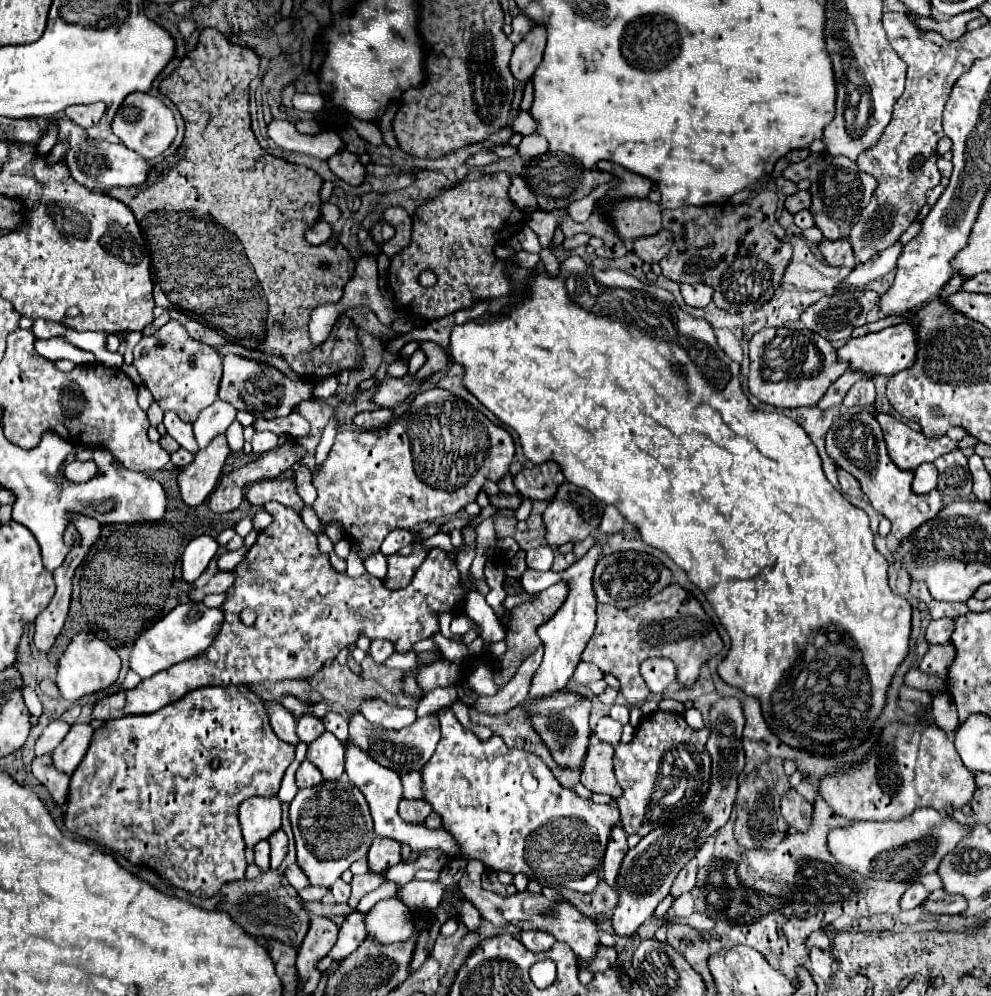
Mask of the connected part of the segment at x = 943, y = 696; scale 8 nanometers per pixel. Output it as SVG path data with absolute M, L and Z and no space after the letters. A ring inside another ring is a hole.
M938 693L934 697L934 703L932 703L932 719L938 727L942 727L942 731L946 731L948 735L954 735L956 733L956 725L954 725L954 719L958 719L956 715L956 707L950 699L948 693Z

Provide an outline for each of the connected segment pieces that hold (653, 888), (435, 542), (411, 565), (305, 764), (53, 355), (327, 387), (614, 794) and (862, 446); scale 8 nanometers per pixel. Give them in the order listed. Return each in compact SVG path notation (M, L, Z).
M724 697L710 709L710 741L706 743L706 751L712 757L712 779L710 791L700 805L690 815L682 819L656 827L640 843L630 849L622 861L616 891L620 895L618 907L612 917L612 925L618 937L630 937L656 909L656 905L670 893L672 881L678 871L696 855L696 851L704 845L708 835L716 833L730 817L732 803L738 791L738 777L744 769L744 749L742 749L742 729L744 729L744 715L738 699Z
M439 532L428 539L424 539L423 547L426 549L440 547L444 552L452 553L455 557L454 561L456 562L458 550L452 545L448 534Z
M416 541L414 543L414 553L410 557L402 557L402 555L388 557L388 573L386 573L388 579L384 577L384 585L388 589L402 589L402 587L406 587L412 581L412 577L414 577L416 569L420 567L420 563L424 561L426 553L428 551L420 549L420 541Z
M302 761L296 771L296 785L298 787L314 787L320 781L322 781L322 773L310 761Z
M38 339L34 343L34 349L40 351L40 355L50 361L60 361L60 359L70 359L72 363L80 365L80 363L90 363L94 361L94 355L88 351L82 351L70 343L66 343L64 339Z
M335 375L326 377L318 382L313 389L313 395L316 398L328 399L336 393L338 380Z
M592 743L588 747L582 767L582 785L592 793L604 793L610 795L612 799L618 799L622 795L622 787L618 785L612 771L612 755L612 745Z
M862 409L862 411L852 411L836 417L830 431L826 433L826 451L834 459L834 463L838 463L838 467L842 467L844 471L850 471L860 481L862 493L868 497L870 505L878 513L890 519L892 523L890 533L898 541L904 541L910 535L914 535L914 531L922 523L934 519L934 515L938 515L938 511L942 509L942 493L938 489L926 495L916 495L912 491L914 473L902 471L892 463L886 451L882 429L870 411Z

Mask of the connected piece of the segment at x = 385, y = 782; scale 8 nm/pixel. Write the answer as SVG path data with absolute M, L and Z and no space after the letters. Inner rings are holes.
M350 739L344 743L346 749L346 773L348 779L362 791L362 795L368 801L372 819L374 819L374 831L378 837L388 837L400 843L408 843L412 849L440 849L446 851L446 855L454 855L458 857L458 845L454 843L452 835L446 829L436 829L430 831L426 825L410 825L406 821L400 819L398 815L398 803L402 801L402 781L400 775L382 767L380 763L376 763L374 759L370 759L370 755L362 753L358 747L354 747L350 743Z

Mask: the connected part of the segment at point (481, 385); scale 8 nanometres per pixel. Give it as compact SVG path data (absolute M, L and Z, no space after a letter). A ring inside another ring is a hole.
M570 255L560 263L556 275L548 275L546 271L538 271L528 279L528 293L522 301L512 301L506 305L504 313L484 315L464 325L456 325L450 335L450 343L444 349L450 363L458 363L464 367L462 385L486 407L490 409L504 425L512 427L520 443L524 447L524 455L540 465L544 461L556 461L566 481L576 487L586 487L592 495L596 495L602 503L624 507L624 517L630 521L642 535L650 547L666 553L680 569L686 571L690 583L694 583L716 609L716 615L730 635L730 651L718 665L718 675L724 683L742 689L746 695L754 695L762 705L764 719L774 719L770 715L770 699L774 699L774 691L786 679L790 679L792 669L798 665L798 659L804 657L806 645L814 641L818 633L828 633L828 629L836 629L840 635L850 637L856 647L862 651L862 663L870 677L872 685L872 715L874 721L880 717L886 707L888 687L896 669L908 655L908 641L912 631L912 607L904 597L898 597L888 587L888 561L874 547L874 533L868 525L868 515L854 507L850 501L836 491L830 481L824 477L822 461L818 451L806 431L802 427L780 415L780 413L764 413L750 405L742 387L740 387L740 365L734 363L716 343L714 331L710 323L704 319L694 319L684 313L674 297L656 287L654 283L644 283L634 279L624 271L592 271L582 257Z

